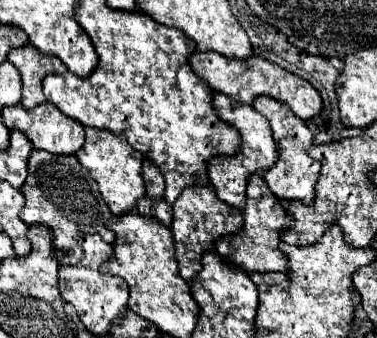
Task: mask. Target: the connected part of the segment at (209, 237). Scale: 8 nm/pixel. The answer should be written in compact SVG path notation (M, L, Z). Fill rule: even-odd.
M192 186L186 188L180 198L174 202L174 220L172 220L172 234L176 240L176 258L180 266L180 274L186 282L194 282L194 278L202 270L202 256L208 250L214 250L214 244L220 238L230 234L238 234L242 230L242 212L222 202L212 186Z

